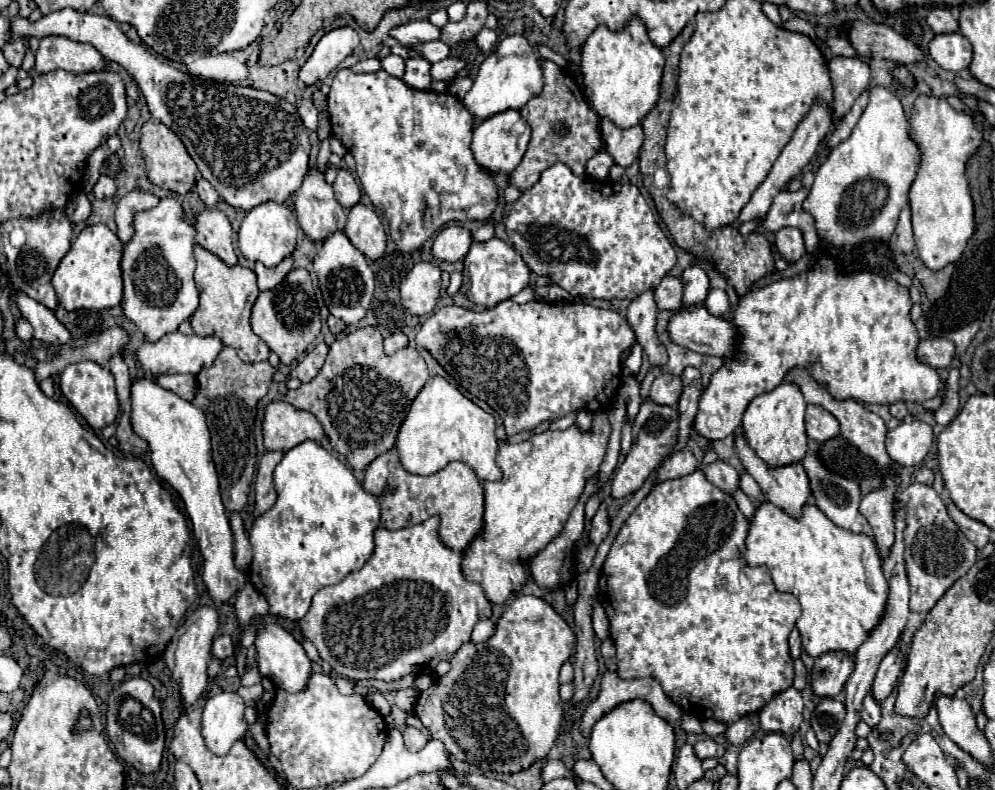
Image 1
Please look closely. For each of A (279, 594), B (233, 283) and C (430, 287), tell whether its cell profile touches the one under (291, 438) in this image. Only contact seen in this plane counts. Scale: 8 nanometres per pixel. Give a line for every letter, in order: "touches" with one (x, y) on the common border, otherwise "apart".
A: touches (301, 442)
B: apart
C: apart

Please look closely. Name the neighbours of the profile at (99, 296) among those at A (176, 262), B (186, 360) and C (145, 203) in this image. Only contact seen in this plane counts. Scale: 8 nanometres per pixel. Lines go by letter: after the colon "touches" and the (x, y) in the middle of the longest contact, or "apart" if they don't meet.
A: touches (121, 275)
B: apart
C: touches (119, 237)

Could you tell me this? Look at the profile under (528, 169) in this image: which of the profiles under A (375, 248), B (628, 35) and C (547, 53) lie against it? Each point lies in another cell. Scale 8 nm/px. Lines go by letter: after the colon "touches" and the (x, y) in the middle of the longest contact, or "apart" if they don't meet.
A: apart
B: touches (590, 104)
C: touches (554, 62)

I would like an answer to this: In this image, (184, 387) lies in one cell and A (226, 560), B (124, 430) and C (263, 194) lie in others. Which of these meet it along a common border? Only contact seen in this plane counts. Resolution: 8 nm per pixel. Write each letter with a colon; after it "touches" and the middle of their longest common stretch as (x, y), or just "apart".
A: touches (172, 391)
B: apart
C: apart

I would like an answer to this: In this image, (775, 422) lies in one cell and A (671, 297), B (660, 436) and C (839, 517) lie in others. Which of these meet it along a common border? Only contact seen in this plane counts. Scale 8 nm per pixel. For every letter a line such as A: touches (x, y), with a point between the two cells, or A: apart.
A: apart
B: apart
C: touches (805, 454)

